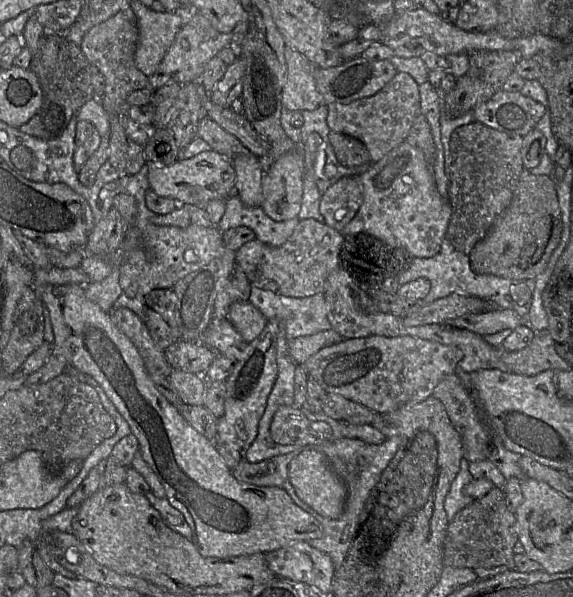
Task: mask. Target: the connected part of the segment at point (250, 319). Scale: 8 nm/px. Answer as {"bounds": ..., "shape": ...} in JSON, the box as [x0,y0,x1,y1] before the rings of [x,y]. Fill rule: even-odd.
{"bounds":[228,300,268,343],"shape":[[[248,300],[232,303],[228,319],[247,343],[255,340],[268,322],[268,319]]]}

